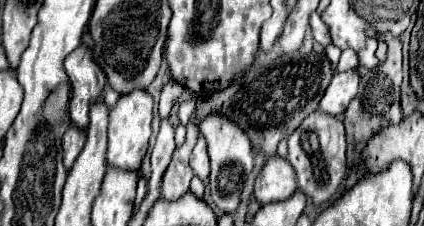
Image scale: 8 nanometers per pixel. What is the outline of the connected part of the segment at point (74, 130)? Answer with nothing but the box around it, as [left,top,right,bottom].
[63,124,85,168]

